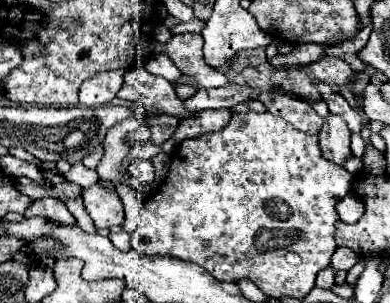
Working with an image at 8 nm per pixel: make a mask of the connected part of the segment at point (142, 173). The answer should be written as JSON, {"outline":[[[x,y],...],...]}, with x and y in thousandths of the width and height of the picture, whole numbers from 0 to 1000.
{"outline":[[[344,525],[328,551],[349,611],[374,611],[395,597],[395,545],[379,525]]]}

